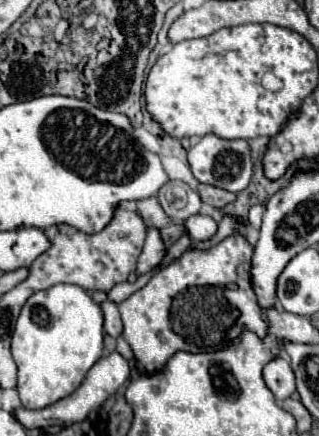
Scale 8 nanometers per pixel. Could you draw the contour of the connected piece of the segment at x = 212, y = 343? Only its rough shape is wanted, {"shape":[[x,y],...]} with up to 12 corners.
{"shape":[[253,246],[185,250],[119,304],[147,374],[267,334]]}

